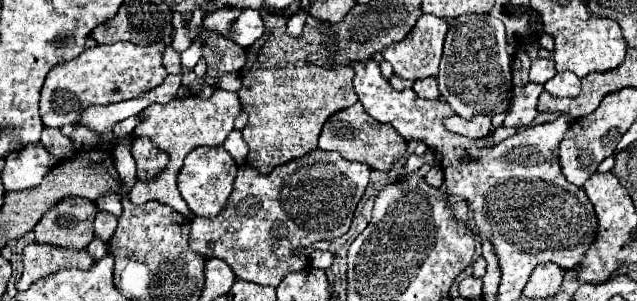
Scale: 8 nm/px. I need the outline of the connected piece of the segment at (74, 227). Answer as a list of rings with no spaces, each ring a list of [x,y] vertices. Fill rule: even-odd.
[[[66,196],[54,204],[34,226],[36,242],[62,248],[86,248],[94,238],[98,208],[86,198]]]

